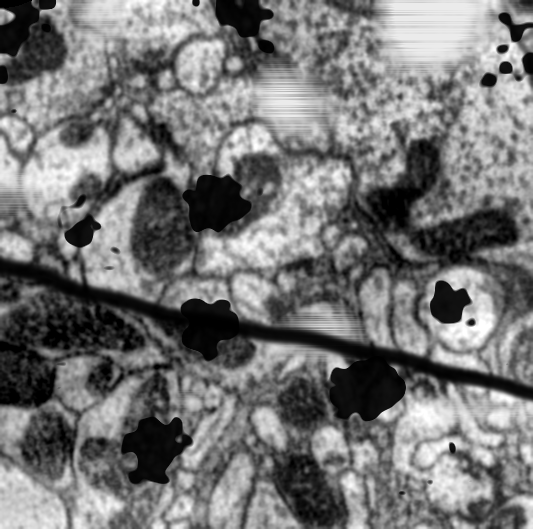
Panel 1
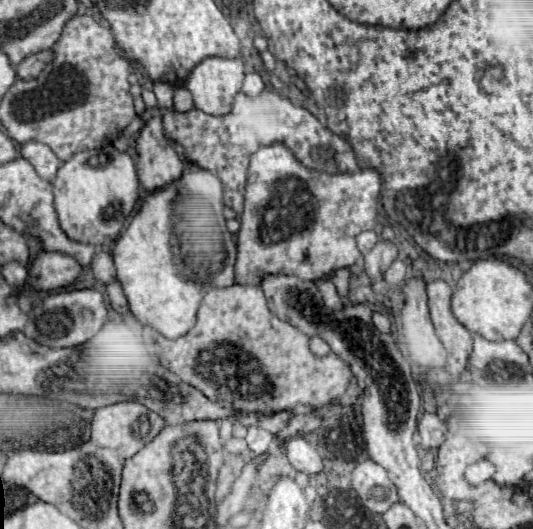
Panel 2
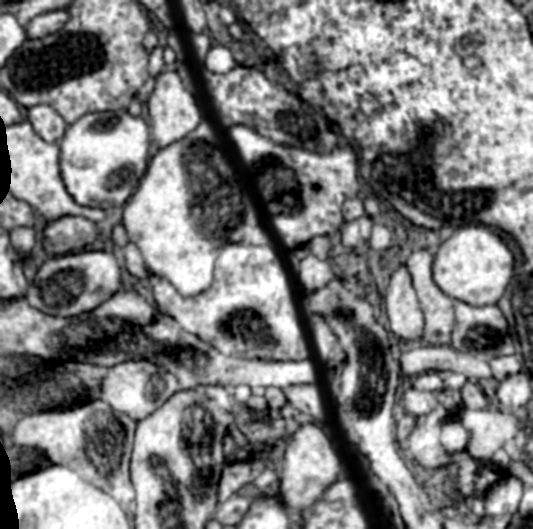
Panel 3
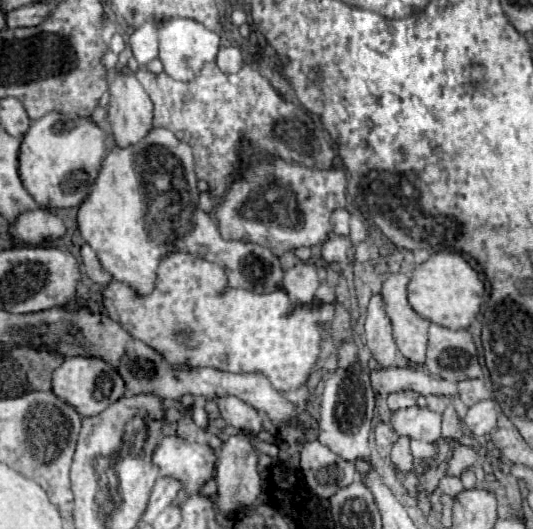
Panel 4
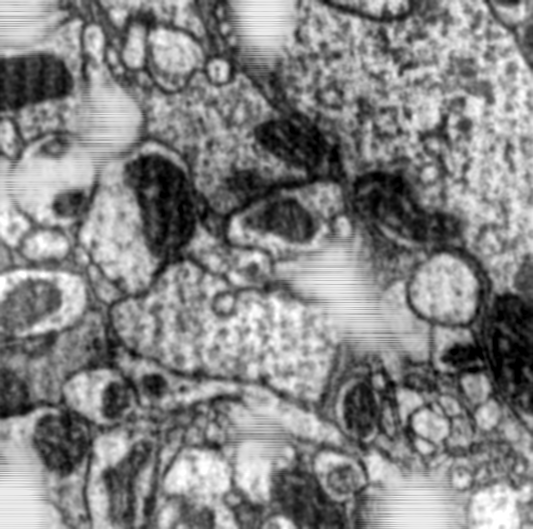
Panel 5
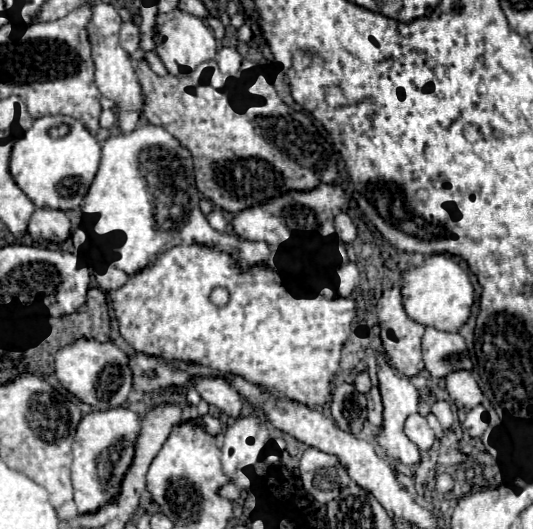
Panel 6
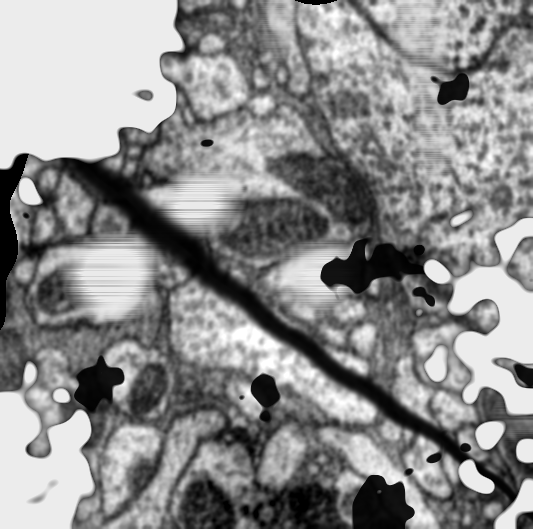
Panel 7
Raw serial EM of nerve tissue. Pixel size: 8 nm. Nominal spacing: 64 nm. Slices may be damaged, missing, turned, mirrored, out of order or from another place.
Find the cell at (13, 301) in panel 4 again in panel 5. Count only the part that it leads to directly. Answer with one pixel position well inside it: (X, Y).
(26, 302)

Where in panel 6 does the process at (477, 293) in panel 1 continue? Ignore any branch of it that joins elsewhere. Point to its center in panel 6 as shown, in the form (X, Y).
(439, 293)

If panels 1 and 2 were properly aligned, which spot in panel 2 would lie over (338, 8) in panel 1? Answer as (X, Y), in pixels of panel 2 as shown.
(354, 22)

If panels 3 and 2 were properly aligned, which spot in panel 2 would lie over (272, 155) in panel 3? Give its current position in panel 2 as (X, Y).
(298, 183)

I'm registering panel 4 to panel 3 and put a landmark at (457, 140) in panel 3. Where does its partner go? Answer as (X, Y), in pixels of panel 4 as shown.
(449, 163)

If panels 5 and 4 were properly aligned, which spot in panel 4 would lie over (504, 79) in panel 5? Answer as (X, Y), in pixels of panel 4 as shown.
(511, 84)

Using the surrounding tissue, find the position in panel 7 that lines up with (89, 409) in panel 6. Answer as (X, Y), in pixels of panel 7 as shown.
(123, 421)

